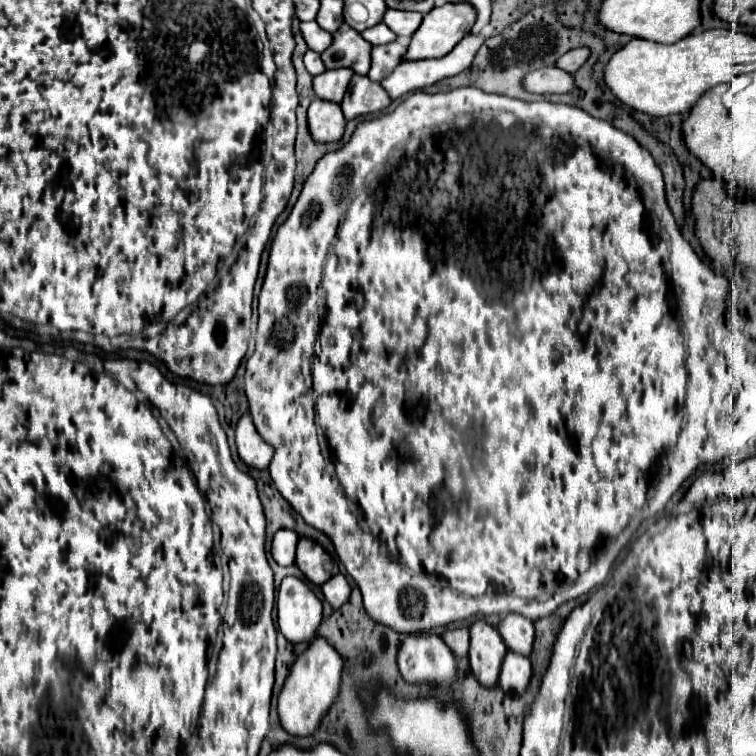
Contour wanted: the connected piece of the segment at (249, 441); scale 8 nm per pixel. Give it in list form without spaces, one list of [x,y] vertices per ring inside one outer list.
[[[244,414],[238,420],[238,426],[236,426],[236,448],[238,448],[240,460],[246,466],[258,468],[258,470],[266,470],[270,460],[272,460],[272,454],[274,454],[274,448],[270,448],[258,436],[258,432],[256,432],[252,420],[250,420],[250,414]]]

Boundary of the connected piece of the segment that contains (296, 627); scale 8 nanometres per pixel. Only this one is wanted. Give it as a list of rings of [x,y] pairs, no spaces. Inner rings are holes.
[[[290,576],[278,588],[276,616],[278,628],[288,642],[310,642],[322,622],[322,602],[306,582]]]

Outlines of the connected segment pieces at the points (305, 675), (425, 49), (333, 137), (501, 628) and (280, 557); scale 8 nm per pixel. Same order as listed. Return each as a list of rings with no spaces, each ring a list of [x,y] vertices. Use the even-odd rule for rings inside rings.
[[[316,638],[310,648],[296,658],[278,696],[278,718],[288,734],[310,736],[316,730],[340,690],[340,674],[342,658],[324,638]]]
[[[444,4],[432,8],[414,32],[402,60],[428,60],[446,56],[470,32],[476,12],[470,4]]]
[[[314,100],[308,108],[308,130],[314,142],[328,144],[338,142],[344,134],[346,120],[338,104],[330,104],[326,100]]]
[[[506,614],[498,624],[498,634],[502,636],[510,652],[530,656],[534,642],[534,622],[520,614]]]
[[[286,530],[276,532],[270,548],[274,562],[278,566],[292,566],[296,558],[296,544],[298,544],[298,536],[294,536],[294,532],[286,532]]]

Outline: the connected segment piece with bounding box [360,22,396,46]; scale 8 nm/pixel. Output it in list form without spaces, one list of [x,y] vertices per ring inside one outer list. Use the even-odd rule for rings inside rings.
[[[376,24],[376,26],[370,26],[370,28],[366,28],[364,32],[360,32],[360,36],[366,40],[366,42],[370,42],[372,46],[376,46],[376,44],[388,44],[390,40],[396,40],[396,36],[394,36],[394,32],[390,32],[390,28],[386,28],[386,24]]]

